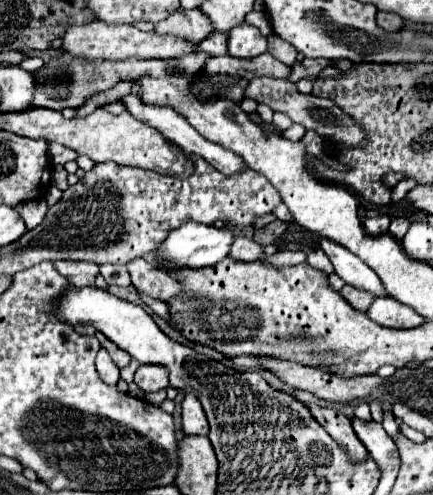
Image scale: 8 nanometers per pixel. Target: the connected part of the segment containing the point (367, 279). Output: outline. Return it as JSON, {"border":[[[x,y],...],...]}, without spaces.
{"border":[[[326,238],[320,240],[320,248],[328,254],[328,258],[334,264],[334,272],[350,286],[370,292],[372,296],[388,296],[384,284],[380,282],[380,278],[374,274],[372,268],[368,268],[358,256],[354,256],[352,252],[348,252],[346,248],[342,248],[340,244],[334,244]]]}

